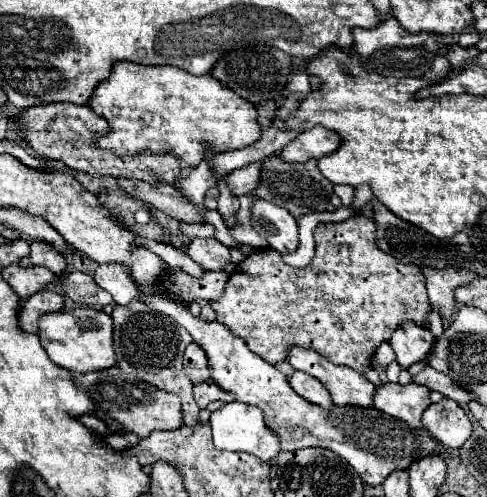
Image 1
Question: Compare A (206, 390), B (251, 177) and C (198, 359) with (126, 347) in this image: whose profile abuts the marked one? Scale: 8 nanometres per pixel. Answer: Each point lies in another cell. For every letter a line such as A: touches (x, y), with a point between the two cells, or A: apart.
A: touches (194, 399)
B: apart
C: touches (182, 365)

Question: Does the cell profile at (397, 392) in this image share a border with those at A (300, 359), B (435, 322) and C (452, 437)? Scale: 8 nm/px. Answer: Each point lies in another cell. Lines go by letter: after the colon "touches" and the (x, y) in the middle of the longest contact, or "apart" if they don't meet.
A: touches (373, 396)
B: apart
C: touches (422, 413)

